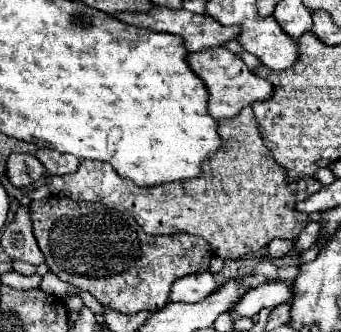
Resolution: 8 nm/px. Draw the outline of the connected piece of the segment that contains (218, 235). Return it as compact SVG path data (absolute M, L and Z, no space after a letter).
M245 107L239 115L231 119L219 121L219 137L225 143L223 147L209 157L203 163L203 175L193 181L187 191L181 181L153 185L153 187L139 187L133 181L121 179L115 169L109 163L99 161L81 161L79 169L69 175L51 175L45 179L51 195L55 197L67 197L73 201L87 201L87 203L103 203L109 209L115 209L119 213L131 215L145 233L149 235L173 235L173 233L189 233L205 237L213 249L215 255L221 259L239 259L247 253L255 253L269 245L269 241L281 237L281 239L297 239L299 233L305 229L309 215L295 211L295 203L301 199L307 199L311 193L319 191L321 185L313 177L297 181L297 185L285 183L285 173L279 169L275 159L271 157L271 151L263 145L263 139L259 139L259 129L255 125L255 115L251 107Z

